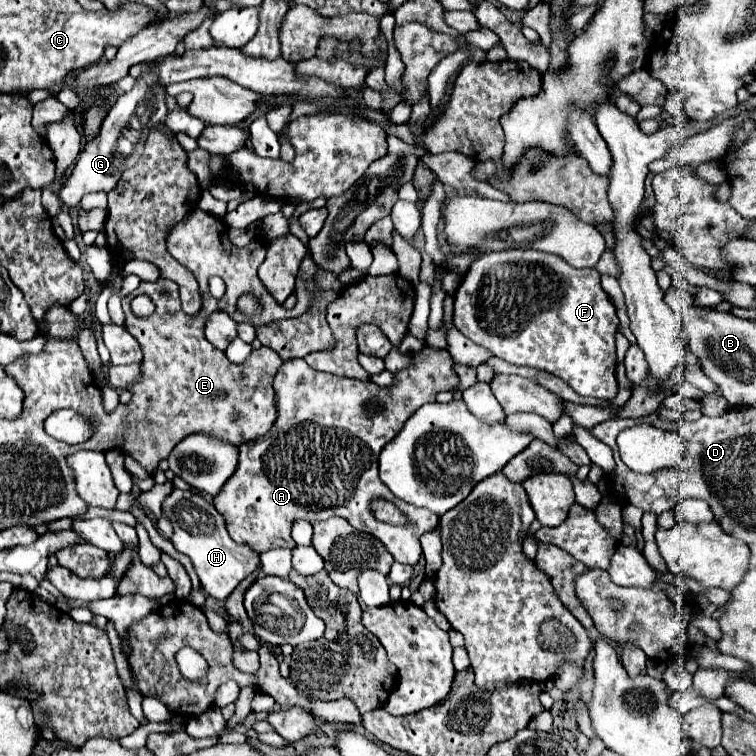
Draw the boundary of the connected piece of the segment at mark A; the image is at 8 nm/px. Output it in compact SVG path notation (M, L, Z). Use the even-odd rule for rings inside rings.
M424 347L414 353L410 367L396 371L394 383L390 387L378 387L370 381L346 379L316 371L303 358L286 361L273 381L278 405L278 419L274 427L264 437L240 445L238 469L224 485L222 493L214 499L218 513L224 517L228 533L232 533L238 543L248 543L256 553L264 553L272 547L294 549L290 529L296 519L308 519L310 523L316 523L336 515L346 519L360 533L368 533L382 541L382 545L386 545L396 561L408 565L418 563L418 559L422 557L420 535L436 529L440 517L428 509L418 509L400 499L398 503L394 503L394 495L386 489L386 485L382 485L378 477L378 455L382 447L398 435L398 431L418 407L422 407L424 403L432 403L440 391L450 391L454 389L454 385L458 385L458 377L452 371L450 353L432 347ZM366 401L374 401L374 415L364 407ZM372 499L386 499L394 503L408 519L406 525L390 525L378 521L370 509Z

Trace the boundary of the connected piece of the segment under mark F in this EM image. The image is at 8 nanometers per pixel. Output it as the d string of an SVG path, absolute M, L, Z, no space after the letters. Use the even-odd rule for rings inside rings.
M534 249L482 253L478 261L474 261L474 267L468 269L454 295L454 325L464 337L490 349L496 357L514 365L548 371L566 381L582 397L614 399L618 393L614 375L614 335L618 329L618 315L612 297L602 289L600 275L594 273L594 269L576 269L558 255ZM528 307L552 309L540 311L528 321Z

